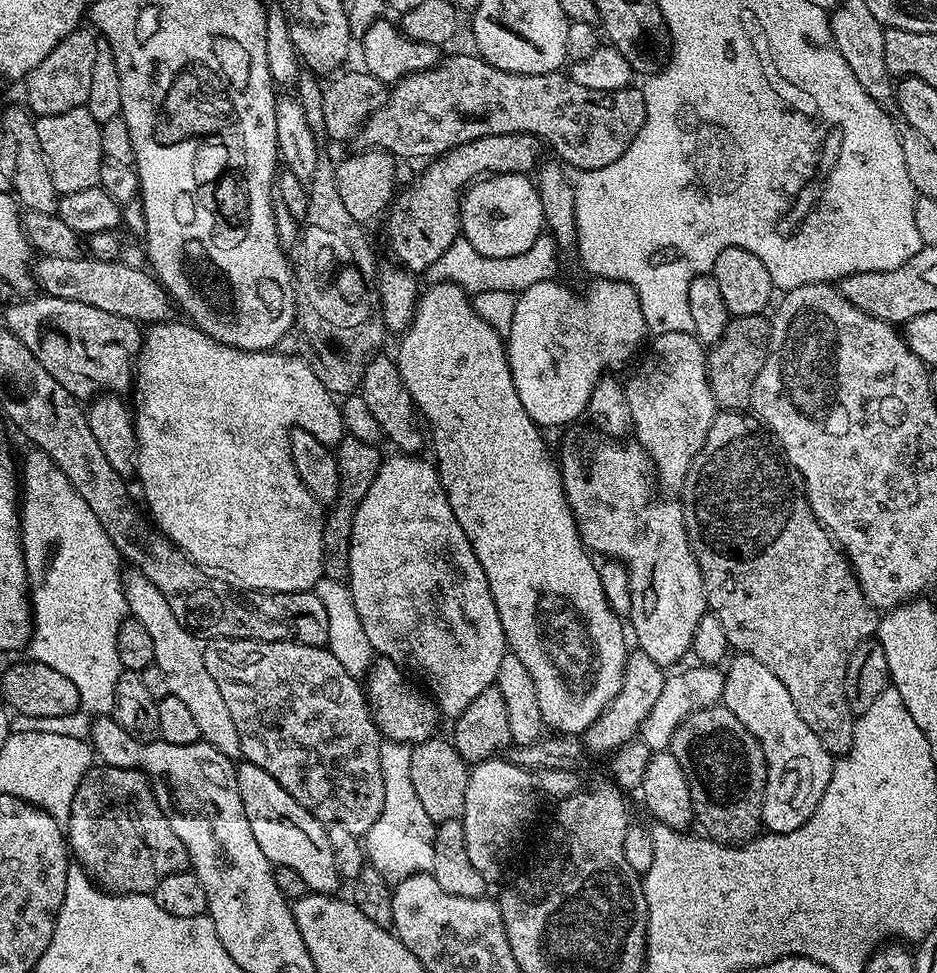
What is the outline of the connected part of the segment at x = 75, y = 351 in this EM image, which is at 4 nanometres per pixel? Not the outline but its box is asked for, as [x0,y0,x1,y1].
[3,294,142,401]

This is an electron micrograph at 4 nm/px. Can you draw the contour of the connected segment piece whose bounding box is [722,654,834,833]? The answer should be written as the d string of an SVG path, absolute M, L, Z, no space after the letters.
M743 654L733 657L732 661L727 661L729 664L726 667L722 704L730 710L730 714L734 714L734 718L738 718L738 722L742 722L742 726L746 726L746 730L750 730L750 734L754 734L754 738L762 746L762 754L768 767L762 802L763 827L769 833L798 830L810 818L810 814L814 814L814 810L822 802L822 794L826 794L826 786L830 786L834 757L826 750L826 746L822 746L818 734L814 734L814 730L810 730L810 726L802 722L802 714L798 714L798 706L794 706L790 690L786 690L786 686L782 686L782 682L774 678L774 674L770 674L770 670L762 666L762 662L758 662L758 658Z

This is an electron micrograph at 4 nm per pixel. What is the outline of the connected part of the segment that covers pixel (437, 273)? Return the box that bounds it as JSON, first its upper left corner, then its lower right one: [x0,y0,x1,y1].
[426,234,562,294]

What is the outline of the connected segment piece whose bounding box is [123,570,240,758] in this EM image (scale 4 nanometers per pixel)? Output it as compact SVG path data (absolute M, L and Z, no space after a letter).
M129 571L123 577L124 597L128 603L131 619L142 622L146 626L150 638L154 642L154 658L158 670L166 674L166 686L174 698L180 699L190 709L193 718L198 721L200 739L205 744L214 746L222 754L233 758L240 756L238 729L234 727L234 718L226 707L214 678L206 670L206 658L201 641L193 632L186 630L178 618L174 618L174 610L166 603L166 598L141 572Z

